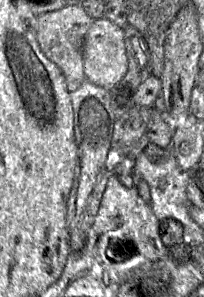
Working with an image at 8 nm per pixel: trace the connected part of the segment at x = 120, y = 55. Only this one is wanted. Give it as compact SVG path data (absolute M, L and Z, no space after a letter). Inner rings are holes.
M106 18L93 20L84 39L86 80L111 89L128 68L123 29Z

